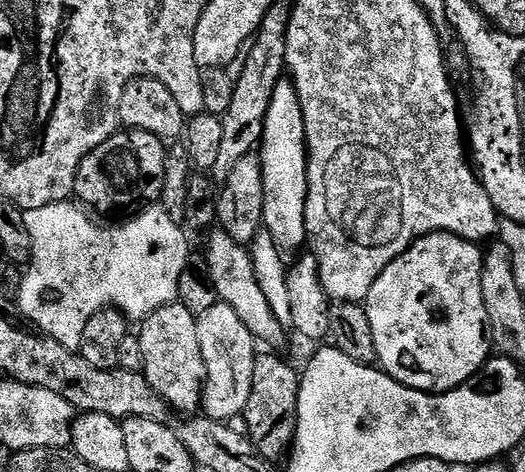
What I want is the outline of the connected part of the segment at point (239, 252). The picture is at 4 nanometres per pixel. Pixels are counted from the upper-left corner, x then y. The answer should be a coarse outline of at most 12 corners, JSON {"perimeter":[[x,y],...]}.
{"perimeter":[[209,232],[205,268],[219,300],[257,342],[282,351],[287,328],[256,278],[251,252]]}

